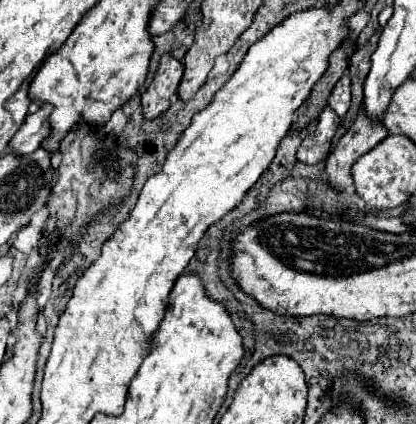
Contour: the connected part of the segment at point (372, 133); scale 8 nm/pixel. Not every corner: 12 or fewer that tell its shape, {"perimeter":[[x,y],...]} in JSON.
{"perimeter":[[363,109],[327,157],[327,185],[353,185],[351,165],[371,151],[387,129]]}

